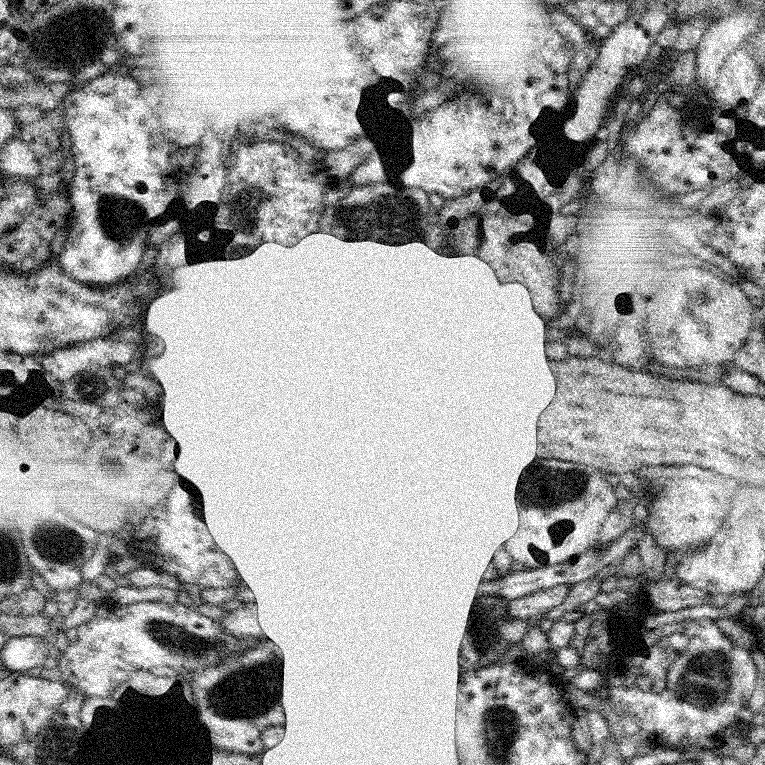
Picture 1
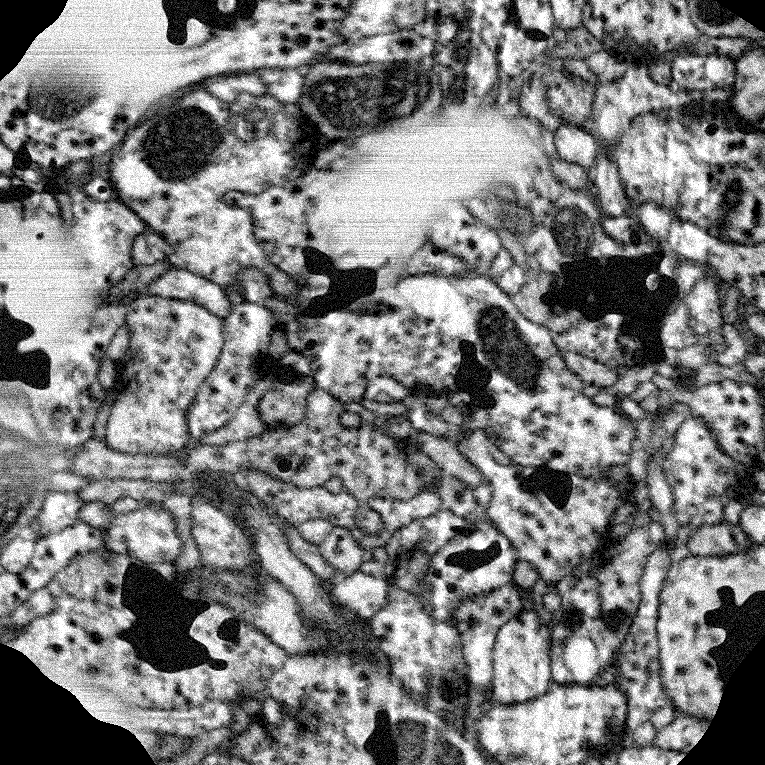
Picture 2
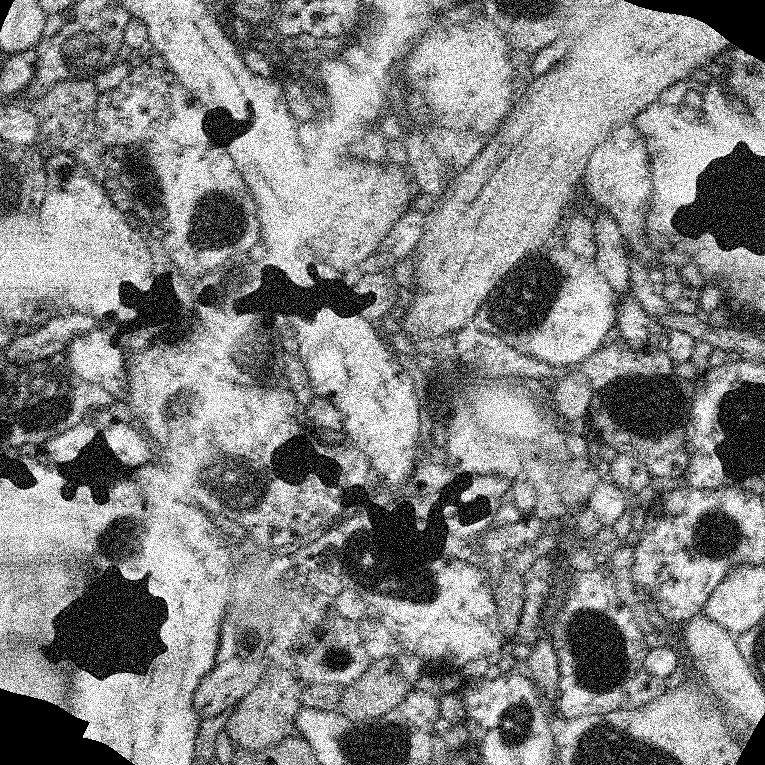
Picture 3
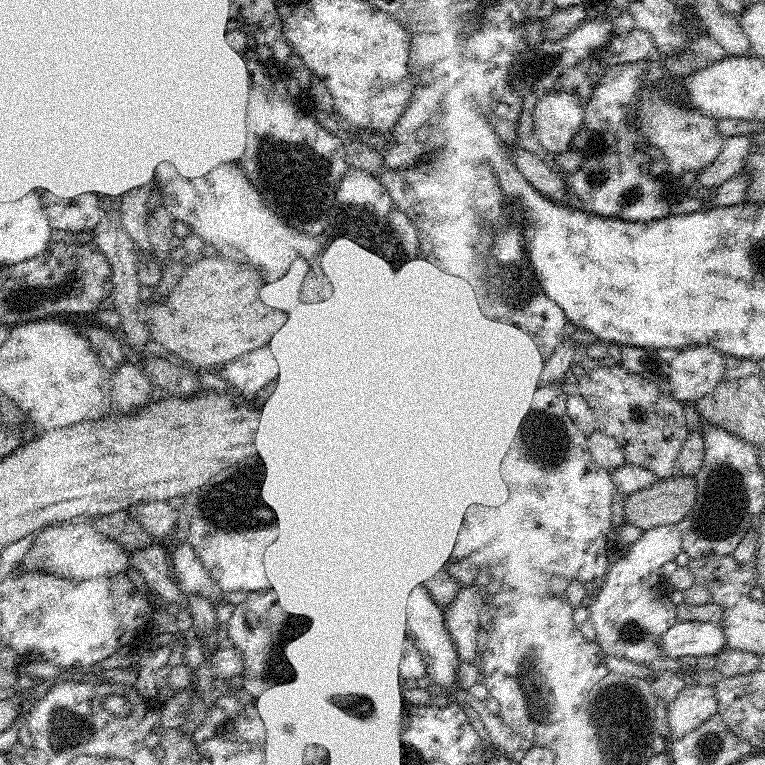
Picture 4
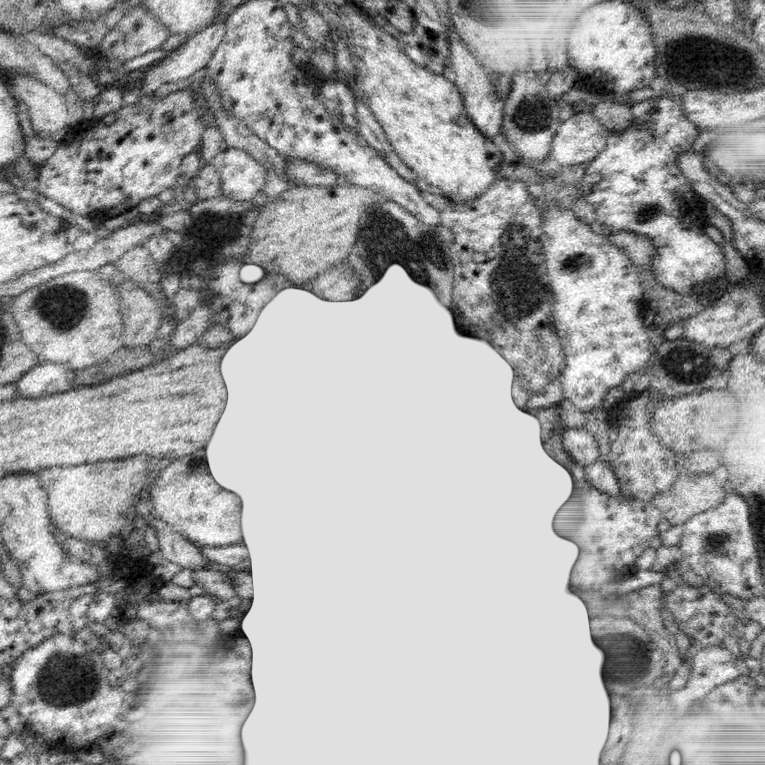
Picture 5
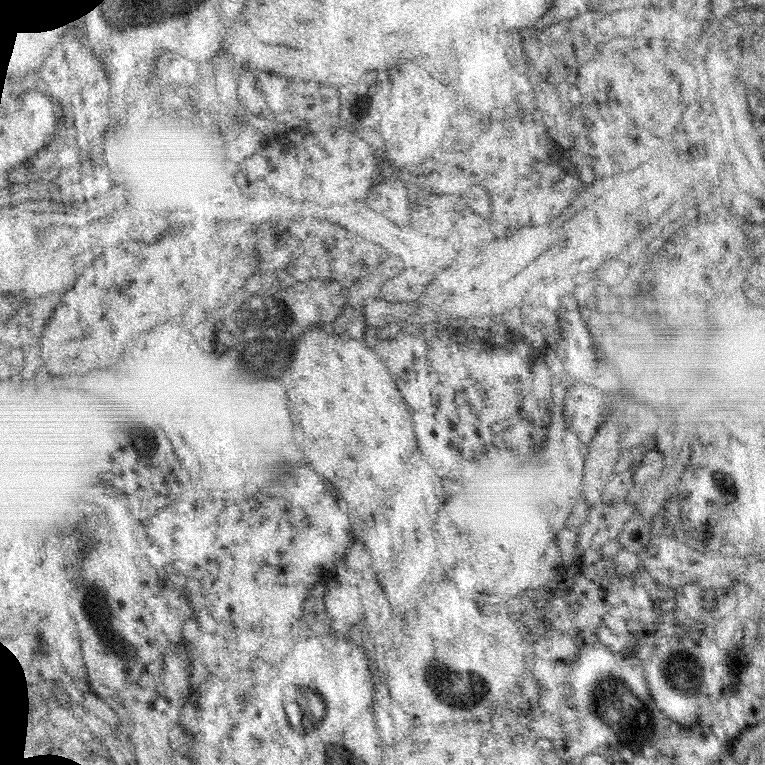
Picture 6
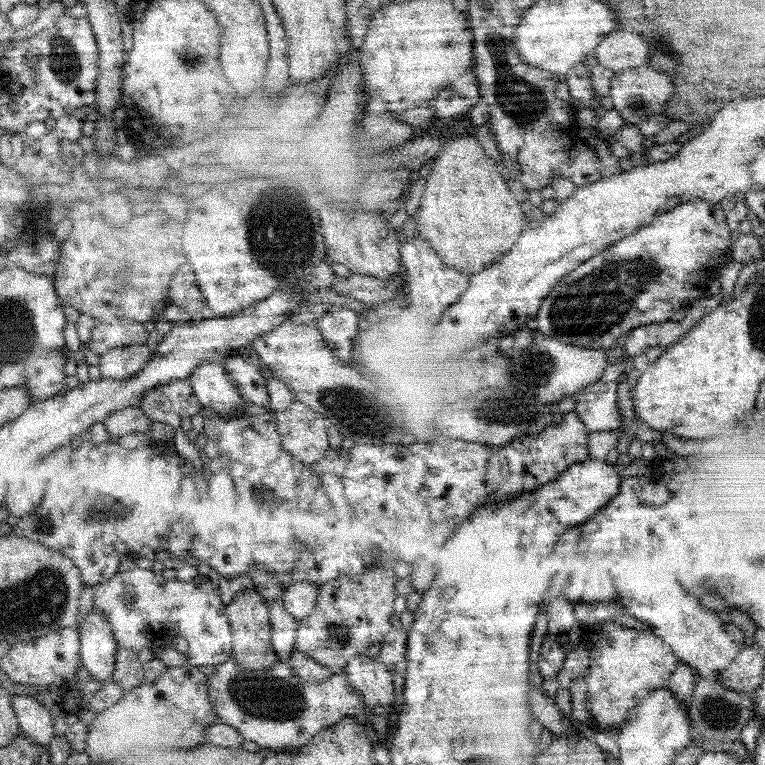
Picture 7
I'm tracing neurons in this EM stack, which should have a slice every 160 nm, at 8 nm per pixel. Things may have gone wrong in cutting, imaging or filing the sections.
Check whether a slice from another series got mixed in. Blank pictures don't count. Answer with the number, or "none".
2

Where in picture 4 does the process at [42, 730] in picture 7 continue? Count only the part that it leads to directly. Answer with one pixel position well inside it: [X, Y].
[695, 705]

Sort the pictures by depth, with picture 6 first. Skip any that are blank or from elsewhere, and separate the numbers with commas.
6, 5, 1, 3, 4, 7

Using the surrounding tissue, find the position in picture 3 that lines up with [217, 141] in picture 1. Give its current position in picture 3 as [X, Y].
[101, 420]

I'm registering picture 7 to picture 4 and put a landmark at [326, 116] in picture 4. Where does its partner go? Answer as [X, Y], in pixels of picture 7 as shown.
[644, 355]

